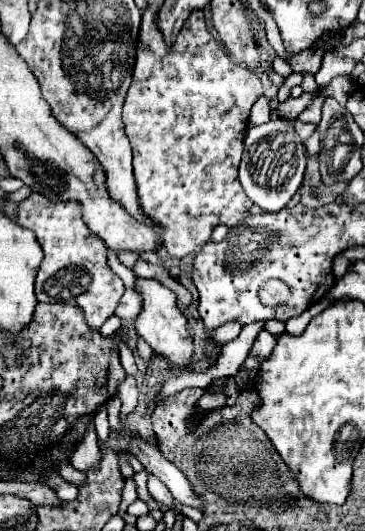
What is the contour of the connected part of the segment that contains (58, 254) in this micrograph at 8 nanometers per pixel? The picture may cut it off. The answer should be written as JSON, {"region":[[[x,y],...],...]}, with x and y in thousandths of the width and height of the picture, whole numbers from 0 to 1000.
{"region":[[[85,365],[52,384],[47,418],[96,437],[123,475],[96,531],[101,565],[216,576],[233,588],[233,606],[255,621],[271,621],[310,595],[342,539],[293,501],[293,467],[227,418],[216,380],[140,380],[112,365]]]}

